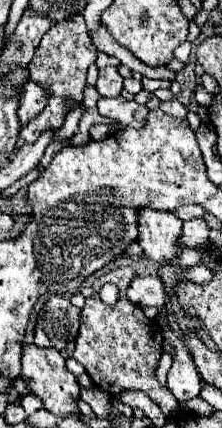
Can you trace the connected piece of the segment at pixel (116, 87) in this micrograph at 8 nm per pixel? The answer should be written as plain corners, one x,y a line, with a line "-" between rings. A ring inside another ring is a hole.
113,66
101,68
95,88
99,90
101,96
119,96
121,90
123,90
123,76

